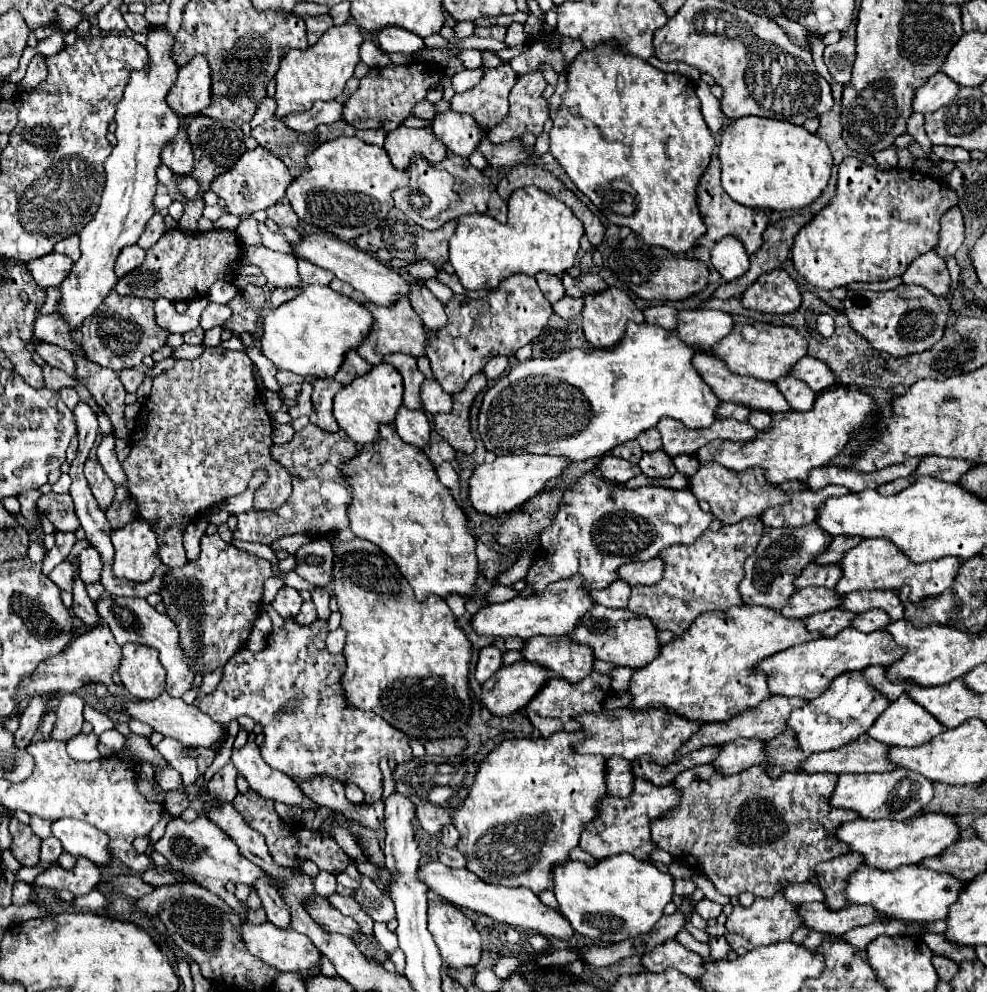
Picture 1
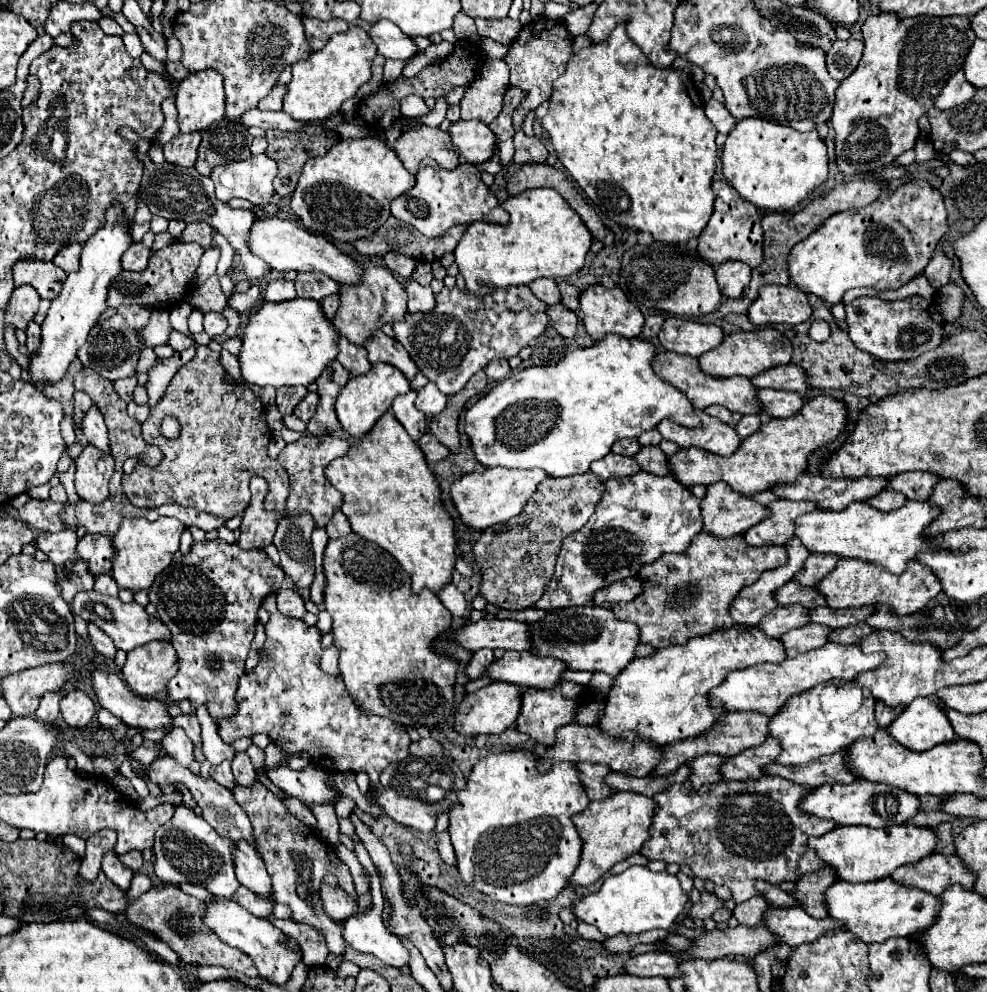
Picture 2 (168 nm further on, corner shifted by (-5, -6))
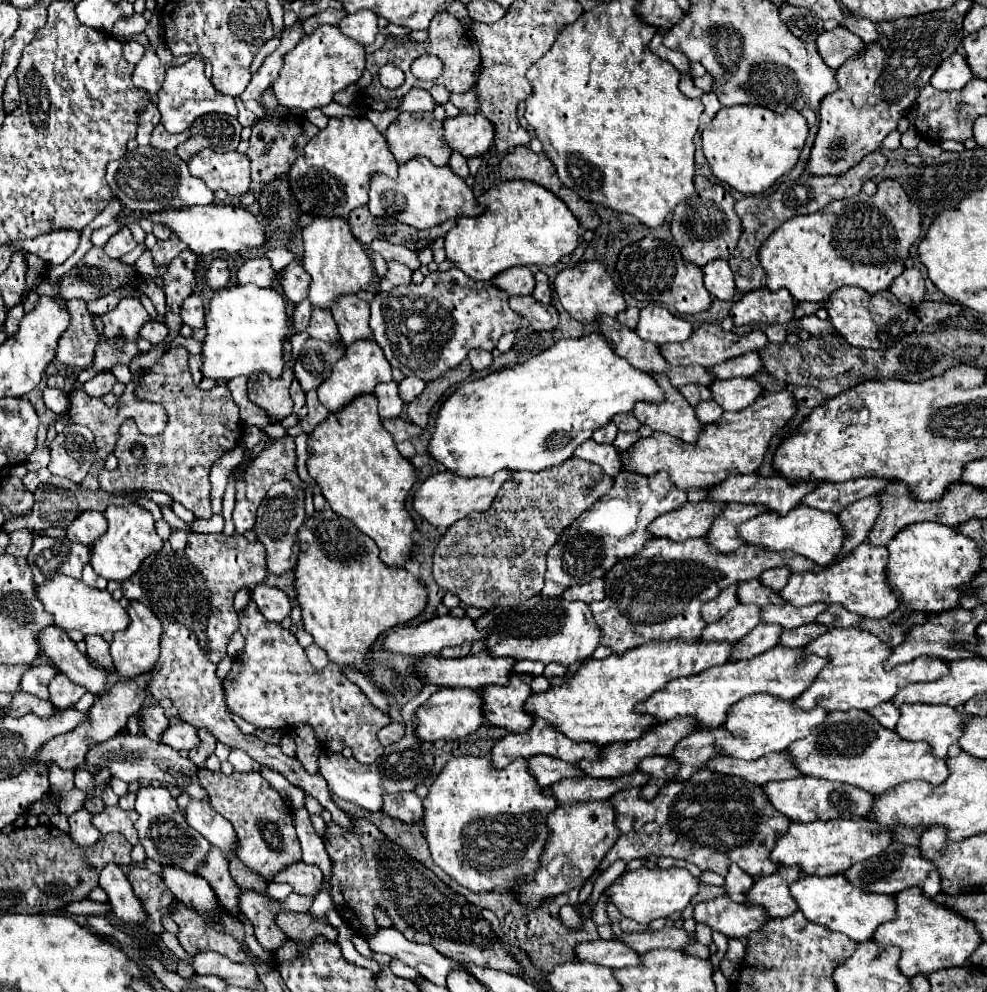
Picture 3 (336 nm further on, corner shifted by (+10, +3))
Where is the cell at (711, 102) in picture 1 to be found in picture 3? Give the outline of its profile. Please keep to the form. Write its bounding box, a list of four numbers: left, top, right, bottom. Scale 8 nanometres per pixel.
[701,93,721,117]

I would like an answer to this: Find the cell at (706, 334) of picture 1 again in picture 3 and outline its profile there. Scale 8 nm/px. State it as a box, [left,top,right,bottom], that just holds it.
[635,305,693,345]

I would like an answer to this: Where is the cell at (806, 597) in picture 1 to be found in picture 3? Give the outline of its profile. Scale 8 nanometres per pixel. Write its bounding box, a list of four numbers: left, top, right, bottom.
[703,603,761,641]

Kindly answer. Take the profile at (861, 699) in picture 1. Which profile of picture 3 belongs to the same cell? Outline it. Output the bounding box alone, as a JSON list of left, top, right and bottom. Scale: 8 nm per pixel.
[717,693,829,761]

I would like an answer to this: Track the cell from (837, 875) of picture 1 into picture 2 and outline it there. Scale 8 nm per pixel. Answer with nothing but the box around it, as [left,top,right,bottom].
[790,866,836,918]

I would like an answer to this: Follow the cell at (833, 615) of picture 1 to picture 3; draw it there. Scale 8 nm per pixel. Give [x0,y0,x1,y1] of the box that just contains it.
[733,623,783,659]

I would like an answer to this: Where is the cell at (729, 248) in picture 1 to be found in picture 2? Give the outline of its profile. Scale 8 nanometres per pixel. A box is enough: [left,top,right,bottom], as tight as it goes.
[716,260,750,298]

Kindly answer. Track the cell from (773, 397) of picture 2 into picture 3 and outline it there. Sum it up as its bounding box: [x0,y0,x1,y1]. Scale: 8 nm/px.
[711,377,763,411]

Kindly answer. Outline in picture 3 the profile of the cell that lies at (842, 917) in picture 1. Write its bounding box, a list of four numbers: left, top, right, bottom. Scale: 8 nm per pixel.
[695,895,771,937]

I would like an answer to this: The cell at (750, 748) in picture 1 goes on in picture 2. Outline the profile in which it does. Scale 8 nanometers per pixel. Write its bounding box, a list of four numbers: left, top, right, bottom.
[686,756,724,792]

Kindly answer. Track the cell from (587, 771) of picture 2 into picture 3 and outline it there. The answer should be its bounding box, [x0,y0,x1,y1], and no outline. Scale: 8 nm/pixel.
[529,755,583,787]

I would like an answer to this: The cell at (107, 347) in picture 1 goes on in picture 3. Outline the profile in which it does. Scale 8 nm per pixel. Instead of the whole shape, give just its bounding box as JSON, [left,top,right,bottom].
[57,299,99,369]

